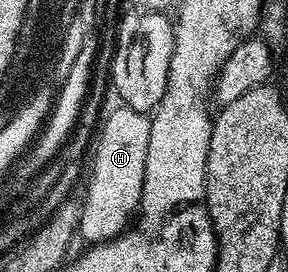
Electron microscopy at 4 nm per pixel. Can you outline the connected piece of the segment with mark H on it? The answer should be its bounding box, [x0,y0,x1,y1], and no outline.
[79,105,151,245]

